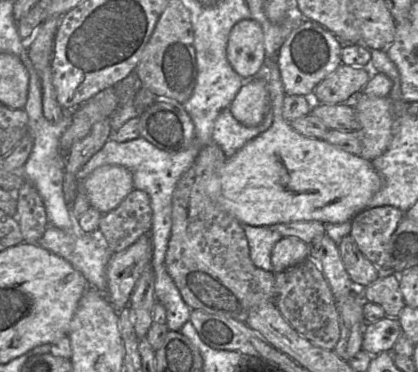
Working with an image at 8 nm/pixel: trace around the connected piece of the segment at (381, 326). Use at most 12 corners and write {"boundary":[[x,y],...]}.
{"boundary":[[398,318],[367,323],[362,350],[393,352],[402,334]]}

